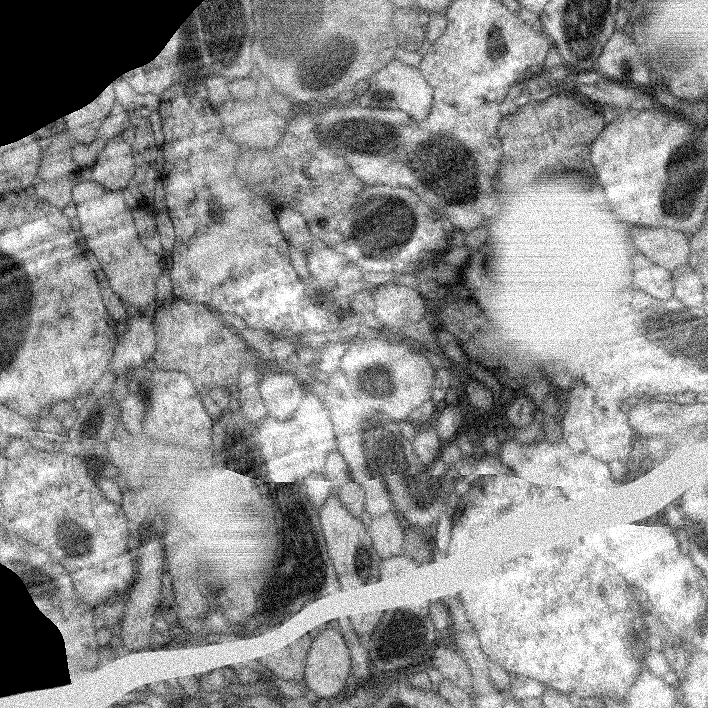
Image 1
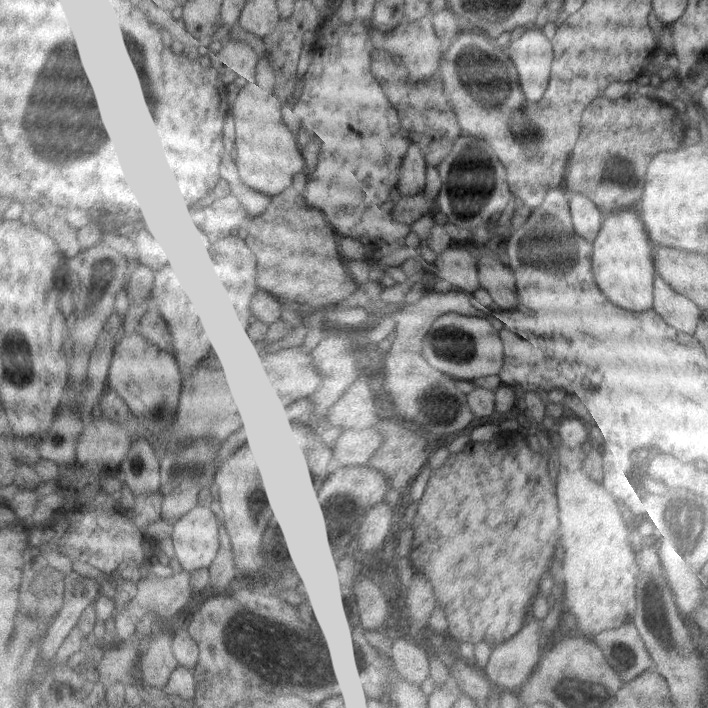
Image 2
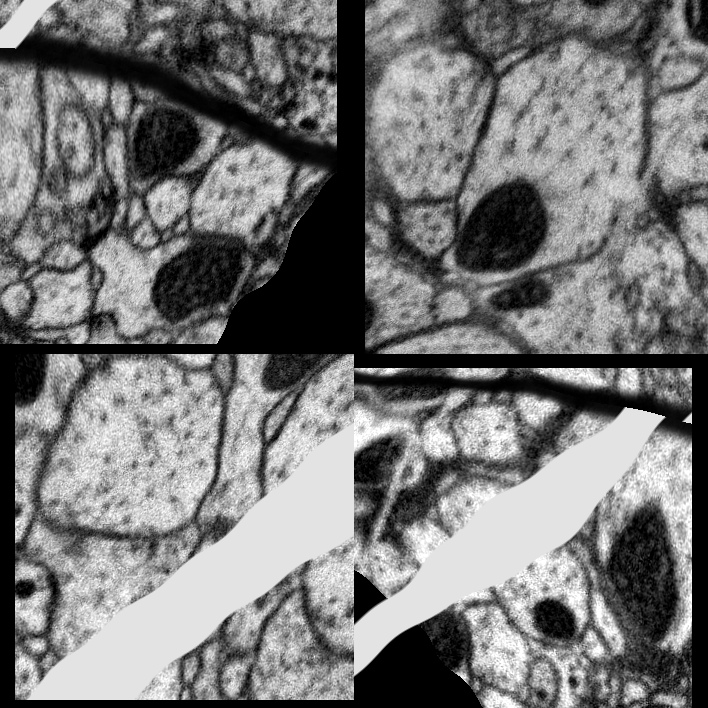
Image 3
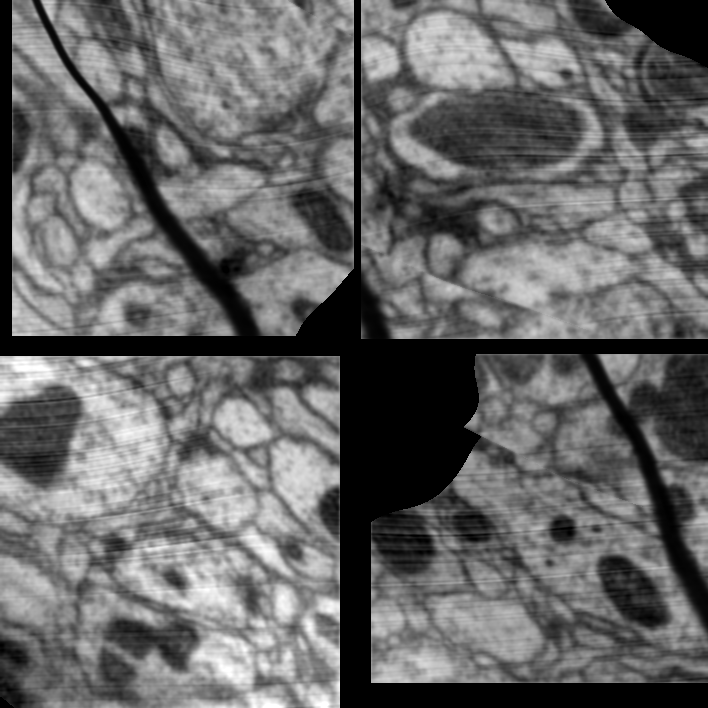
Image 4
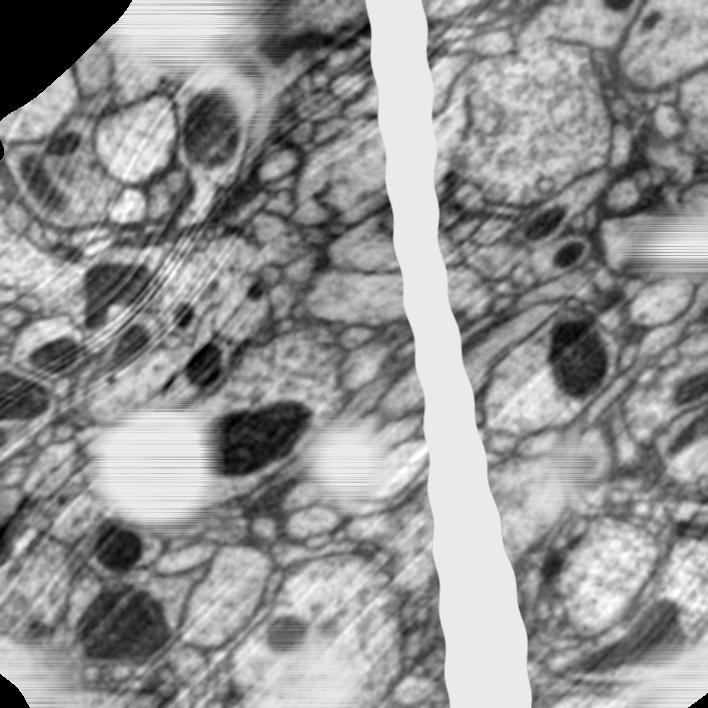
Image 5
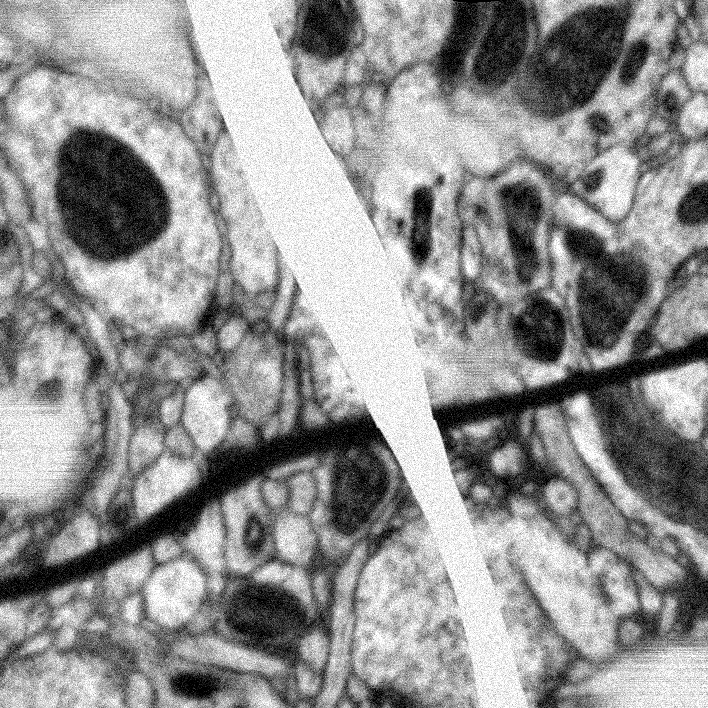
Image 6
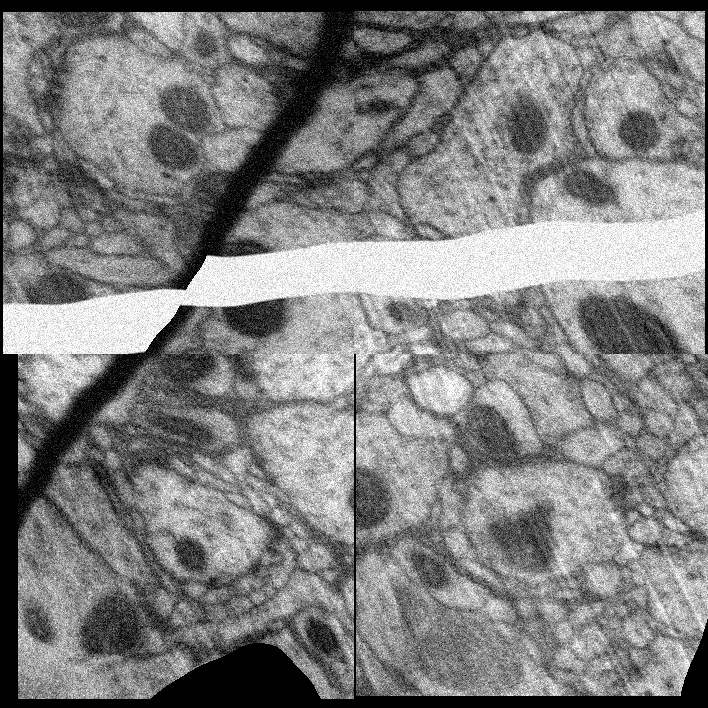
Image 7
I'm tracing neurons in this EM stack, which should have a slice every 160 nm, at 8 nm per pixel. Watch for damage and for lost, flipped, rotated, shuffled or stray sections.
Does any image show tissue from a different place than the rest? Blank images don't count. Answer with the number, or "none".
3

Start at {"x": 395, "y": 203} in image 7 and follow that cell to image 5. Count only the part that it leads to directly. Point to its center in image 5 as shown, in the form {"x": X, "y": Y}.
{"x": 495, "y": 260}

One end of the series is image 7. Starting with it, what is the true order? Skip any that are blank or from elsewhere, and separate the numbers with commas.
7, 5, 4, 6, 1, 2

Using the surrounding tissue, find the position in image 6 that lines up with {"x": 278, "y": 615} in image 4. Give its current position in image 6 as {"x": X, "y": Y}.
{"x": 62, "y": 503}

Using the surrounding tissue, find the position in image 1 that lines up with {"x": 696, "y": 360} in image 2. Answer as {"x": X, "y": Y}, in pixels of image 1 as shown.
{"x": 669, "y": 322}

